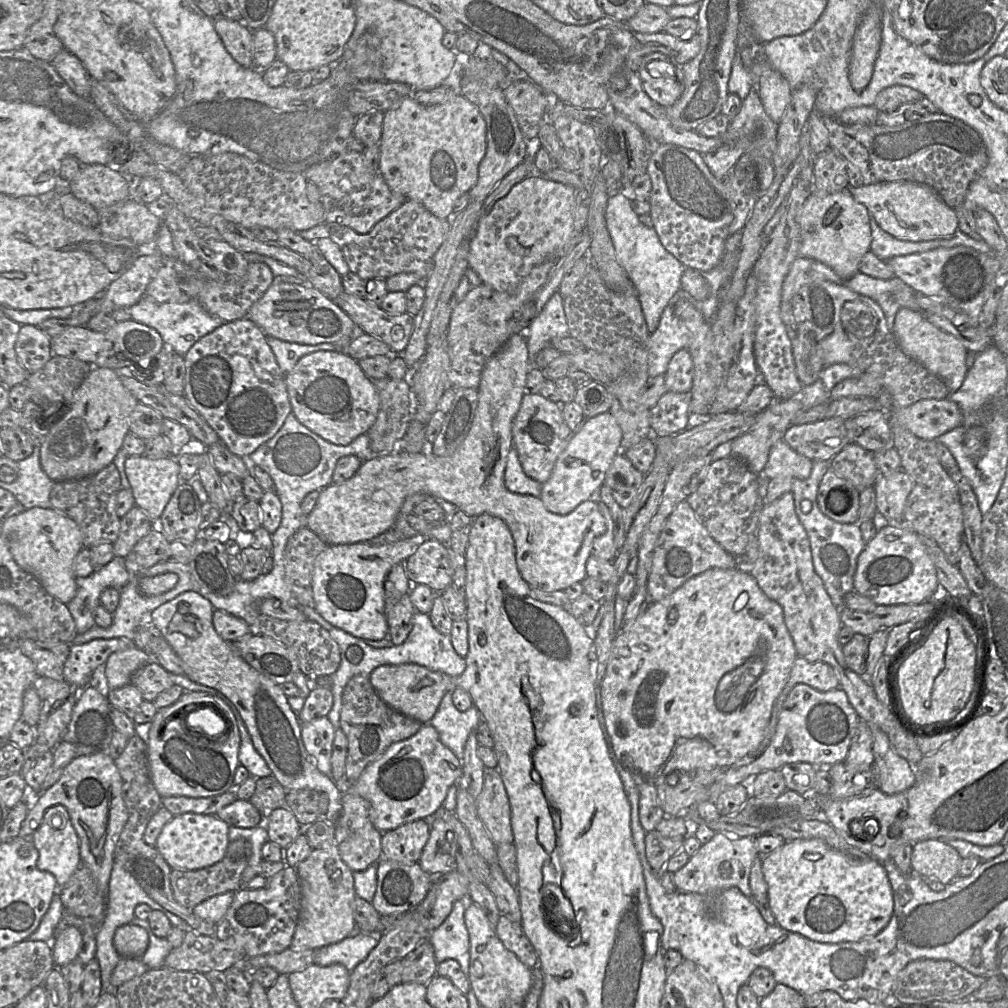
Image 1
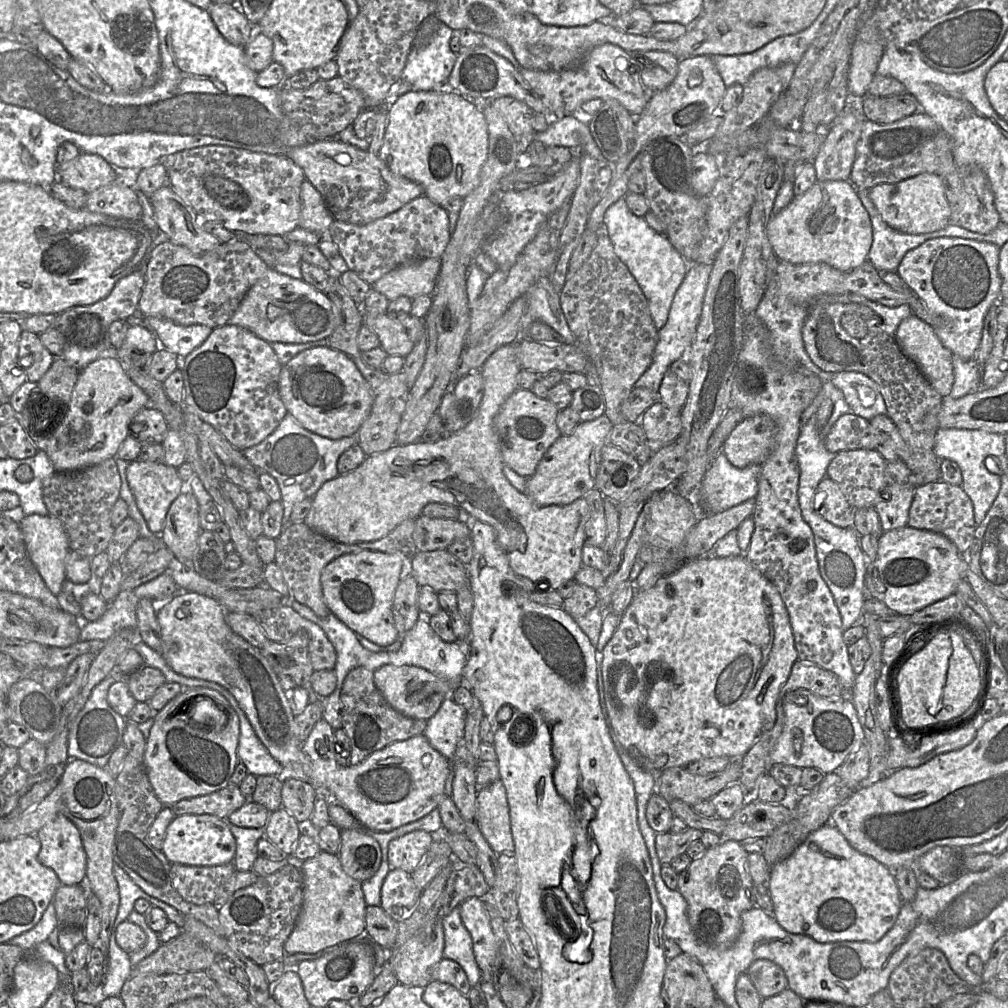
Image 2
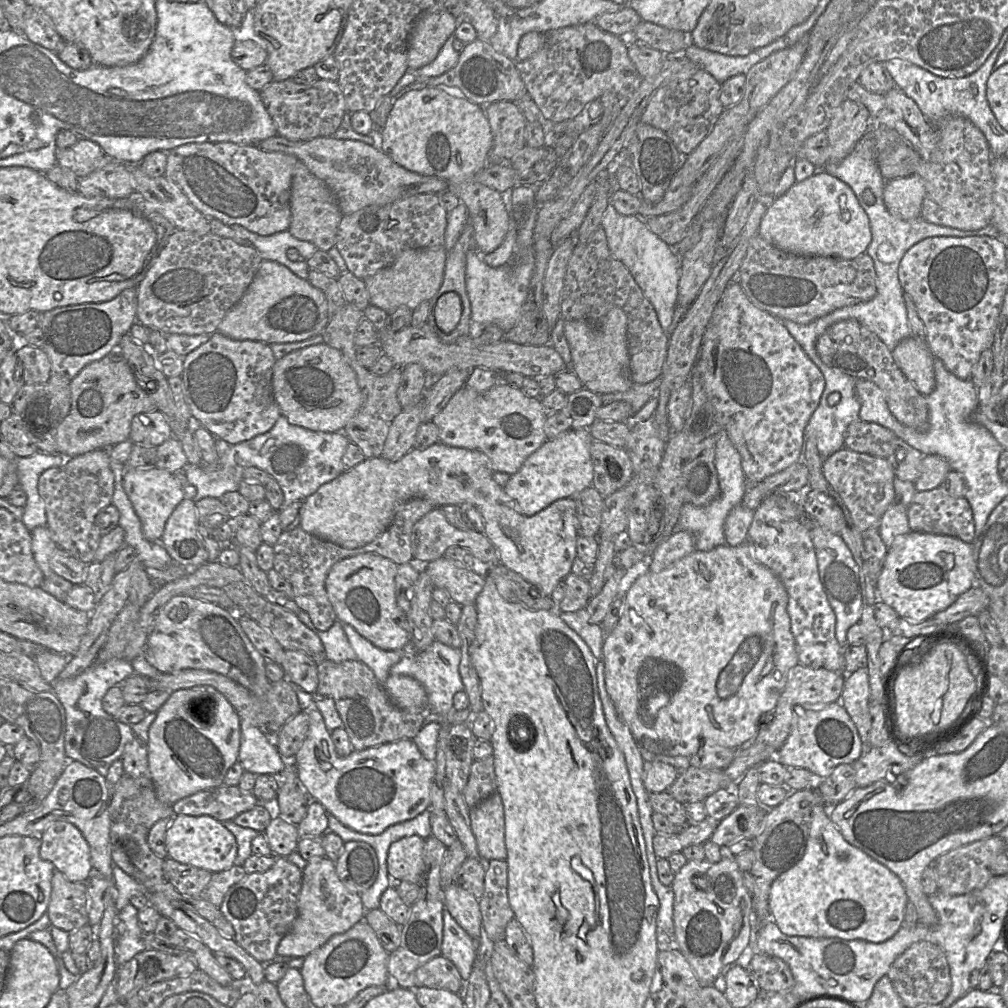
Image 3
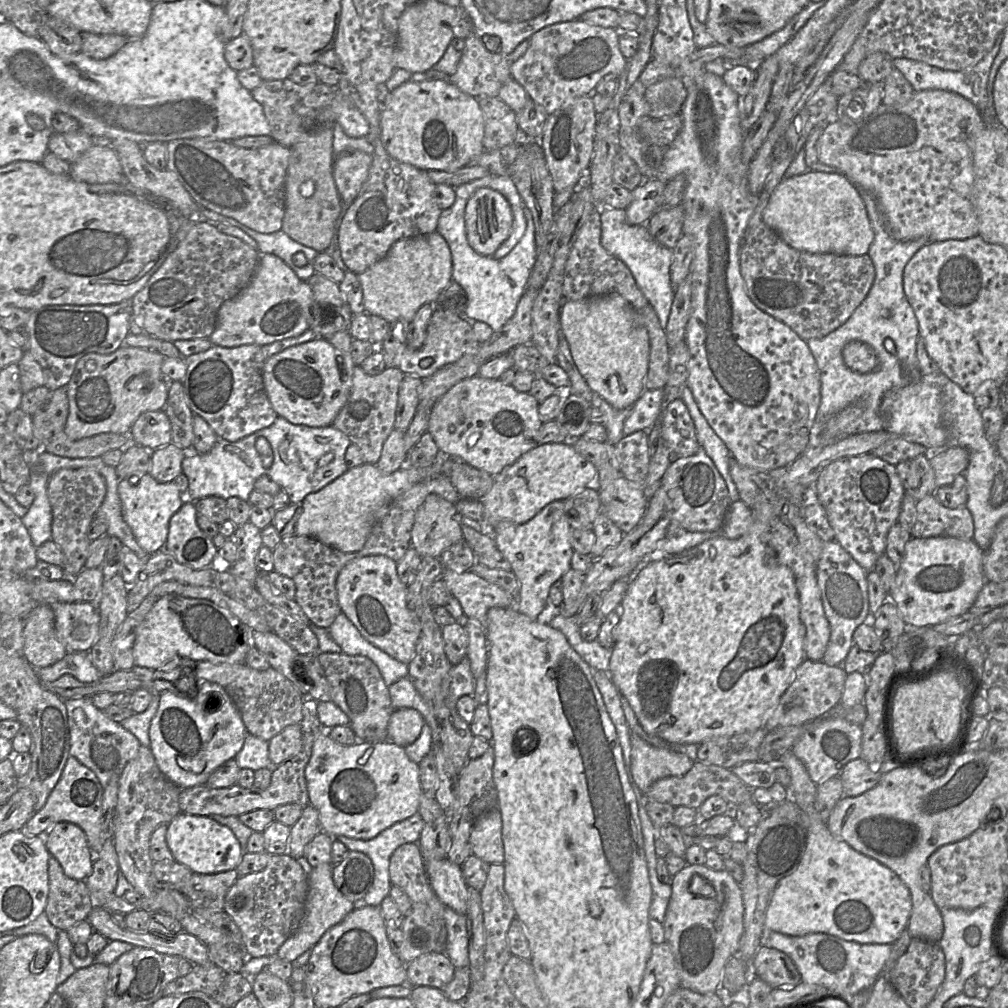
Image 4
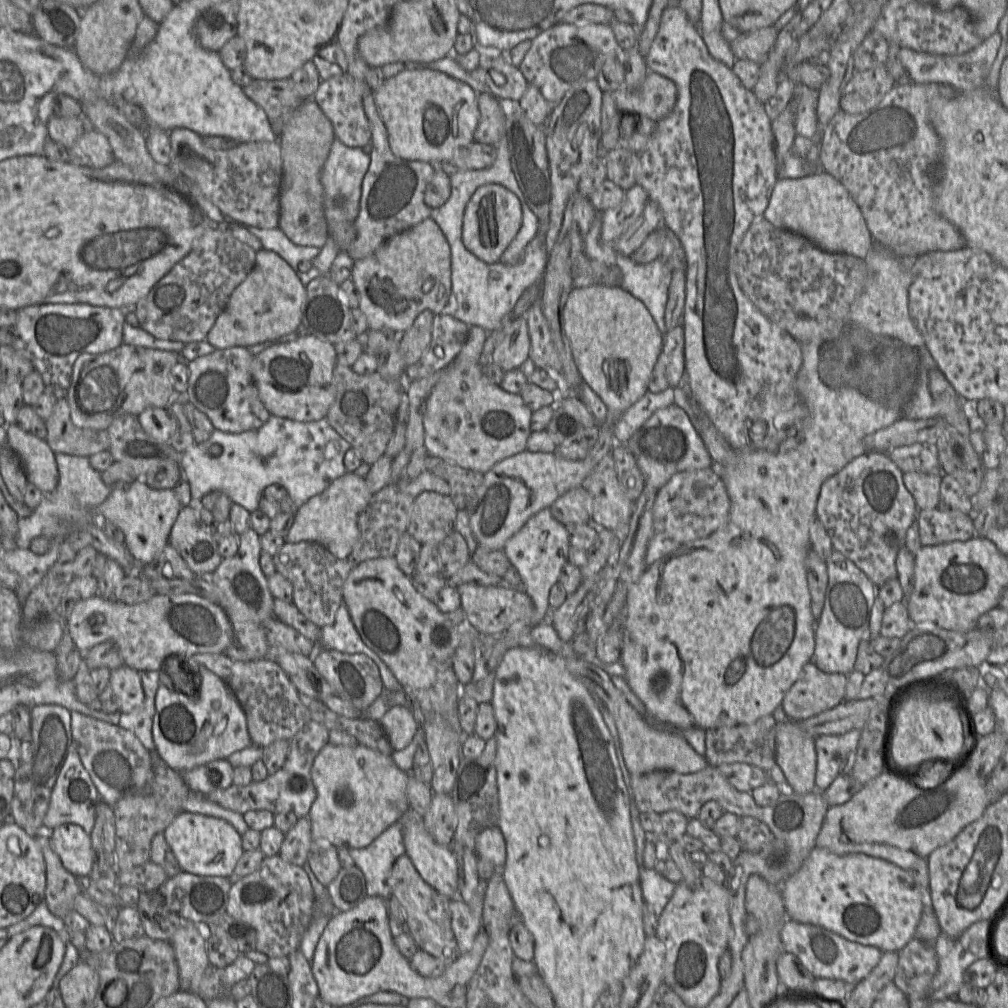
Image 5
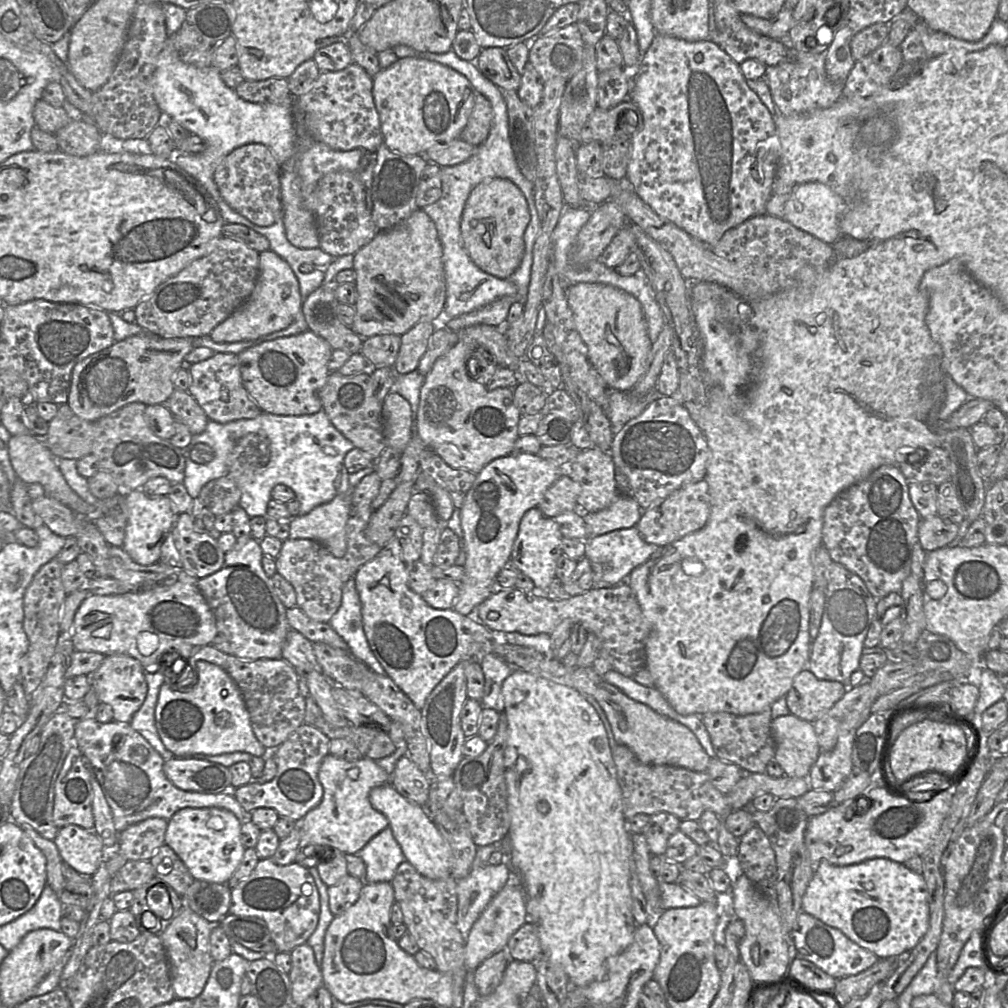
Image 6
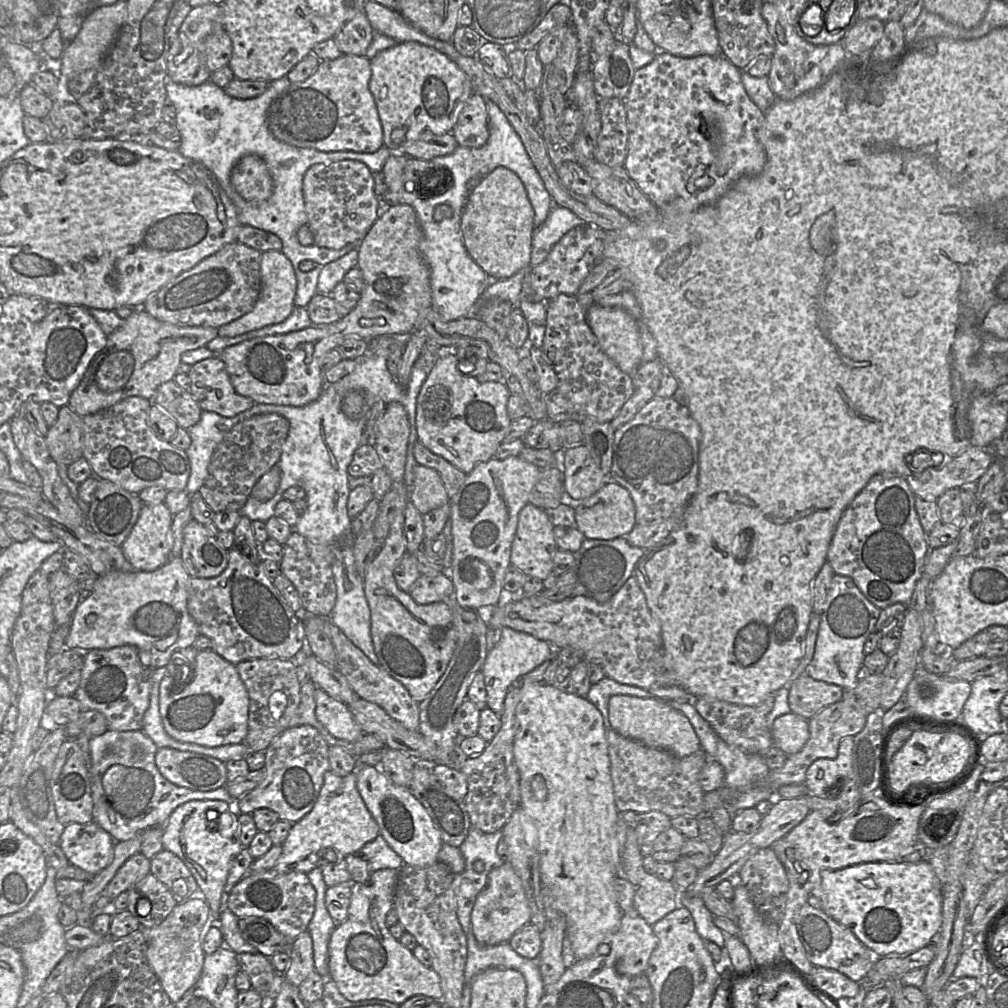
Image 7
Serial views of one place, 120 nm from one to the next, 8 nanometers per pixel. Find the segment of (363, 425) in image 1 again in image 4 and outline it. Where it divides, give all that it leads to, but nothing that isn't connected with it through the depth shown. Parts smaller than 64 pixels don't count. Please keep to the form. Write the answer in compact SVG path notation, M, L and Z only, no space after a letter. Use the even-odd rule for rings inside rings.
M317 338L270 356L263 368L266 394L279 417L295 425L332 425L346 403L352 380L343 364L342 353L327 339Z

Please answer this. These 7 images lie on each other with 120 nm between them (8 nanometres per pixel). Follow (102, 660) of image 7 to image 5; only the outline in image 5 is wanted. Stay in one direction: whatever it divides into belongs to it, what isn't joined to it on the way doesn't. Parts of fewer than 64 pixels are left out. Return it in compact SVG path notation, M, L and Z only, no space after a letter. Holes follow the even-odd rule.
M125 664L111 670L108 685L117 699L121 713L133 711L145 700L139 671Z

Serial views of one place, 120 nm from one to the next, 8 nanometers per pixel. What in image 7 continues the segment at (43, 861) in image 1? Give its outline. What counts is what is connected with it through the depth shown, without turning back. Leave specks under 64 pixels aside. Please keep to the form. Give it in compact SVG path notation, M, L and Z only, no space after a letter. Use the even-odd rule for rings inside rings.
M95 821L65 825L59 846L69 862L96 875L113 859L115 840Z

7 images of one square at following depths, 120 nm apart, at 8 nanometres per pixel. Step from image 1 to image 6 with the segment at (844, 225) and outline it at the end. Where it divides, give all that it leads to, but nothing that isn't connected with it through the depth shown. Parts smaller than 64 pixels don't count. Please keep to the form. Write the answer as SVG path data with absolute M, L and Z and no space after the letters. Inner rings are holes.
M820 182L800 184L786 197L771 196L767 203L768 216L784 220L829 245L833 245L841 236L840 220L845 210L845 201Z

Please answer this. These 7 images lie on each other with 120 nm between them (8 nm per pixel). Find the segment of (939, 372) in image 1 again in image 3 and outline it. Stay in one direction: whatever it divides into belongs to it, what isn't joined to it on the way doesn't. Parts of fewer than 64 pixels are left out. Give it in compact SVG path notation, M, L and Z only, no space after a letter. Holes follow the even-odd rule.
M911 335L896 345L892 355L897 366L921 394L927 396L934 391L934 356L926 341Z

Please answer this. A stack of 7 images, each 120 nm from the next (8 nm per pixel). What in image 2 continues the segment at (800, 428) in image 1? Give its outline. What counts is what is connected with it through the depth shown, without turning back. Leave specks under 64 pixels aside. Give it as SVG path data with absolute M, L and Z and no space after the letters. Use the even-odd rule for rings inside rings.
M854 413L839 417L825 436L824 445L832 453L854 449L877 450L876 436L869 421Z

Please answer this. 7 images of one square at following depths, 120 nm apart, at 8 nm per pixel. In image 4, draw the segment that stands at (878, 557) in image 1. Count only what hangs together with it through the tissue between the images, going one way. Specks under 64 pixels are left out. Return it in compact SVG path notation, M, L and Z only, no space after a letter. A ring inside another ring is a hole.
M911 537L888 594L903 621L910 627L928 627L968 612L986 583L983 552L974 540Z

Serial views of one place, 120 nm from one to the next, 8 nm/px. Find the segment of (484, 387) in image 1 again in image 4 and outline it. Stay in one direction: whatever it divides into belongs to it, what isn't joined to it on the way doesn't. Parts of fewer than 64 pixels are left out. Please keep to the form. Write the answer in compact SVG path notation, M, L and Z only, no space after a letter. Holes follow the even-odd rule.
M439 450L439 452L438 452L437 456L435 457L435 459L428 466L425 466L425 467L412 467L412 466L403 465L398 470L396 470L392 473L389 473L389 474L381 472L375 464L369 464L369 463L366 463L366 462L362 463L359 466L350 468L346 472L344 472L341 476L336 478L331 483L327 484L325 487L320 489L319 491L314 492L314 493L310 493L304 498L304 500L302 501L302 513L299 516L298 521L296 523L294 533L298 536L308 536L308 537L315 538L315 539L321 541L322 543L324 543L324 544L326 544L326 545L328 545L332 548L335 548L339 551L342 551L342 552L356 552L356 551L359 551L364 546L364 544L365 544L365 542L366 542L366 540L367 540L367 538L368 538L368 536L371 532L372 527L374 526L374 524L379 519L381 519L385 515L385 513L387 512L387 510L389 508L389 505L391 504L391 502L396 497L398 497L401 493L403 493L406 490L410 489L413 485L415 485L415 484L417 484L421 481L424 481L424 480L427 480L427 479L432 479L434 477L438 477L440 475L443 475L442 469L443 469L443 464L446 460L460 459L460 458L450 458L450 457L451 457L450 455L444 454L443 452L441 452ZM553 501L545 506L534 518L523 524L500 521L489 527L496 547L511 564L521 589L516 600L517 609L537 620L546 608L550 588L572 568L574 549L571 544L572 528L564 511L564 501Z

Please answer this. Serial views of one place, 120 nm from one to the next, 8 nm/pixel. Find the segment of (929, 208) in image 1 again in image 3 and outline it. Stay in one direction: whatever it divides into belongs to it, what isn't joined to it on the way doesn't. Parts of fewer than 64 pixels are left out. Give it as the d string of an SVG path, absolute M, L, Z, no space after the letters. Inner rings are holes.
M919 175L896 178L886 182L883 201L887 210L902 220L921 218L926 189Z

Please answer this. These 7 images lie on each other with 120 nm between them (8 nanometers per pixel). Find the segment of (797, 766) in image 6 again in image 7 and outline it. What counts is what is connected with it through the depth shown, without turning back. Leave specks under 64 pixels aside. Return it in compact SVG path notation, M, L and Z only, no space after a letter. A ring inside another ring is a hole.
M793 712L777 717L771 728L774 745L786 755L798 753L810 737L808 721Z

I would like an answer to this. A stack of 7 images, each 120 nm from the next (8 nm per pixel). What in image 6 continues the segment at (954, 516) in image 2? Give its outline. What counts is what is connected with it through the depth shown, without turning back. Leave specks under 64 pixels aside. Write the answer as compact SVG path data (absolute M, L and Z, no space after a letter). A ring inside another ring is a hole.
M934 515L920 518L918 542L925 552L934 551L948 546L957 536L959 525Z

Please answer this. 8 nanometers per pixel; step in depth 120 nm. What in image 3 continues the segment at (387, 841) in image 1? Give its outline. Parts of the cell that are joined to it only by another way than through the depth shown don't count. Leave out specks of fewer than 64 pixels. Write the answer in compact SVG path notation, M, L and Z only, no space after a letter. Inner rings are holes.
M414 835L404 837L390 845L387 869L393 882L408 881L421 884L425 840Z

